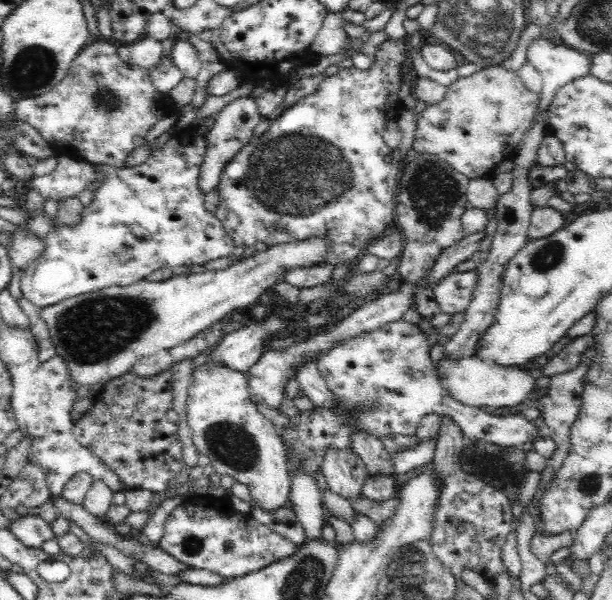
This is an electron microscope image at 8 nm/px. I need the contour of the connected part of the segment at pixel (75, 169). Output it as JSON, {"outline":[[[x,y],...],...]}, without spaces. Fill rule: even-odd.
{"outline":[[[58,157],[56,168],[47,176],[35,176],[29,187],[35,187],[45,197],[57,202],[61,197],[73,198],[86,190],[92,181],[102,183],[104,175],[93,170],[92,163],[85,160]]]}

